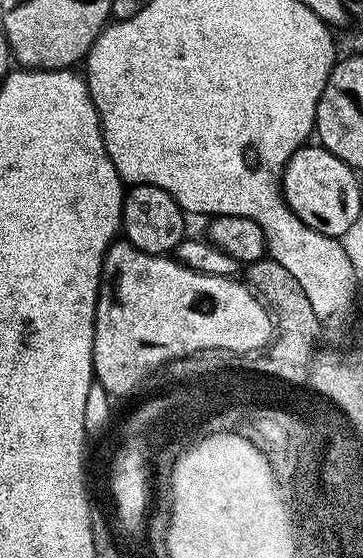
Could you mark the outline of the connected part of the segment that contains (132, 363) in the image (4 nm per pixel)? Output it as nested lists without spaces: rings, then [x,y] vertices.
[[[119,240],[108,250],[103,262],[103,285],[95,309],[95,381],[104,386],[112,399],[127,398],[151,373],[154,375],[160,368],[181,358],[206,355],[208,352],[250,356],[266,351],[276,330],[273,315],[263,305],[263,299],[242,281],[205,276],[201,272],[193,272],[193,268],[182,266],[174,257],[141,252],[130,242]]]

